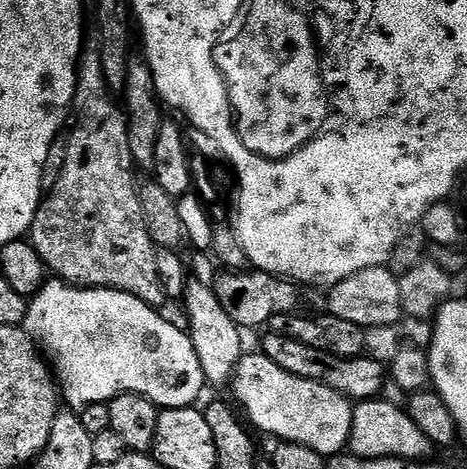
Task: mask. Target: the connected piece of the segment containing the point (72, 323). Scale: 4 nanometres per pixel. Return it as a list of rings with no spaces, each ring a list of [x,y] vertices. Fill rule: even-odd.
[[[51,280],[28,301],[22,329],[27,331],[32,342],[45,355],[57,379],[62,401],[68,407],[82,408],[95,402],[110,403],[119,394],[140,394],[156,406],[168,410],[195,406],[199,393],[205,387],[201,360],[197,360],[190,333],[182,325],[179,327],[166,322],[159,313],[156,307],[146,306],[137,300],[137,296],[129,296],[125,292],[80,288]]]

